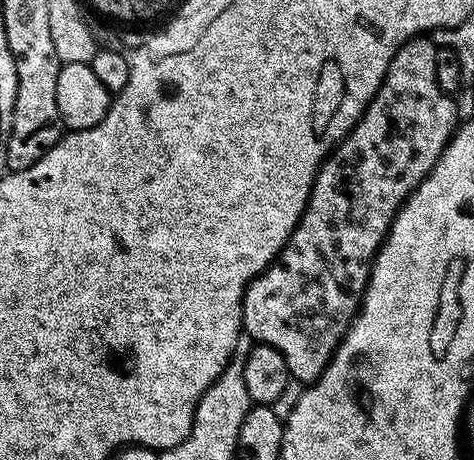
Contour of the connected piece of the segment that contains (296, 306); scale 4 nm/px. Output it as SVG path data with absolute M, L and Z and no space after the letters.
M427 35L416 36L413 40L407 40L396 51L390 66L386 70L382 86L376 92L376 97L368 103L367 110L362 114L360 121L348 131L346 139L340 141L324 160L324 165L321 166L320 172L316 175L306 210L298 222L294 234L290 234L286 246L276 255L269 268L248 283L248 289L244 295L243 331L257 344L274 346L274 350L278 350L278 354L282 354L282 358L286 358L289 377L293 380L301 380L306 386L319 378L326 370L326 366L332 361L332 355L336 353L336 347L348 333L352 319L360 311L360 304L364 301L364 292L368 289L368 279L372 273L372 261L375 260L384 241L387 240L388 231L394 222L394 218L400 213L400 207L408 201L408 195L432 173L432 168L438 162L440 155L443 154L446 145L452 141L452 135L457 130L458 119L456 120L456 104L454 102L456 100L445 93L438 84L438 78L435 77L435 58L438 48L436 44L432 45L428 40L431 39Z

